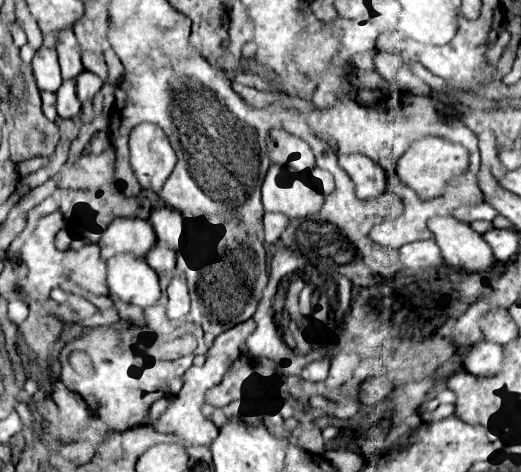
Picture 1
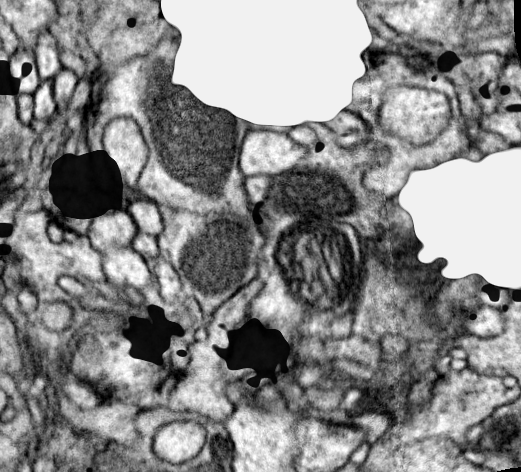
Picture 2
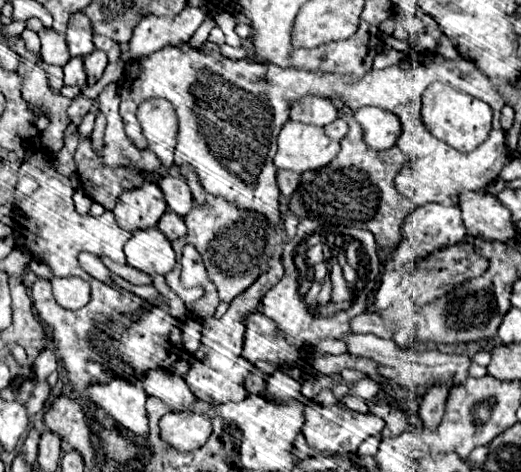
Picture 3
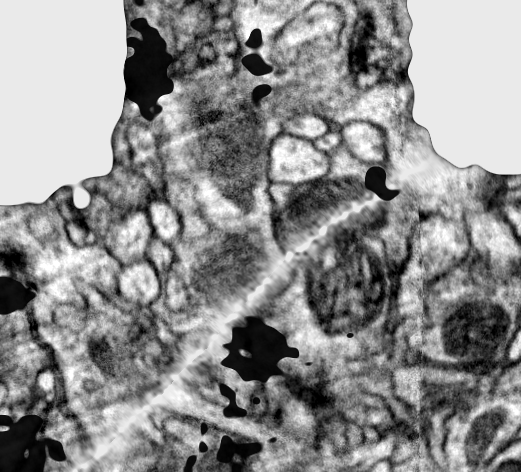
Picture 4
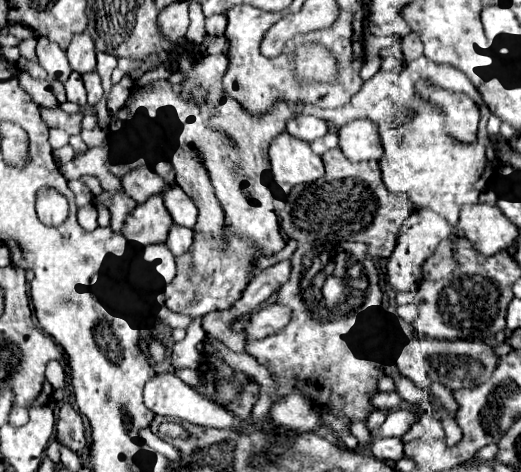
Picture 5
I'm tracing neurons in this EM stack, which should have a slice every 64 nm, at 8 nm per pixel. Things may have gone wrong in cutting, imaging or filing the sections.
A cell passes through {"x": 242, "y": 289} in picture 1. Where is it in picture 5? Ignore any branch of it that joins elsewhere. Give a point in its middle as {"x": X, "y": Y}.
{"x": 212, "y": 277}

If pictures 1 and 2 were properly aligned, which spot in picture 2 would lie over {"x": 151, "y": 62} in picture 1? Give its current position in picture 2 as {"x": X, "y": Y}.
{"x": 124, "y": 50}

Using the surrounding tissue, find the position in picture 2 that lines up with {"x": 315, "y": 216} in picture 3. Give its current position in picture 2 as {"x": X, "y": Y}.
{"x": 291, "y": 215}

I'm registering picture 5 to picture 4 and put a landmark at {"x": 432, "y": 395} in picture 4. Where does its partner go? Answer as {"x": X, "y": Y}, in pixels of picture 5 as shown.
{"x": 437, "y": 370}

